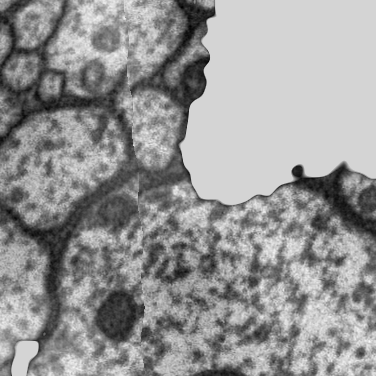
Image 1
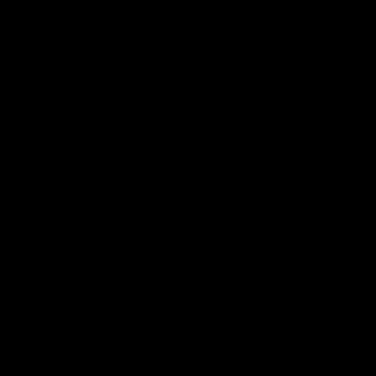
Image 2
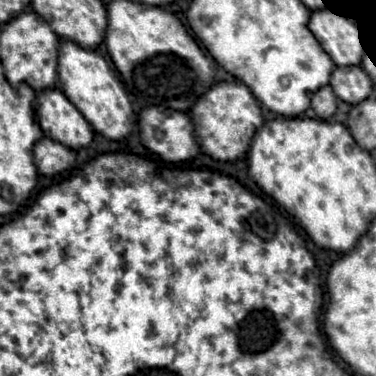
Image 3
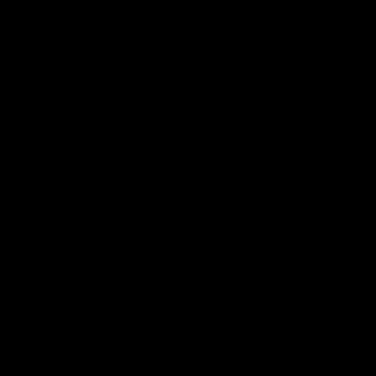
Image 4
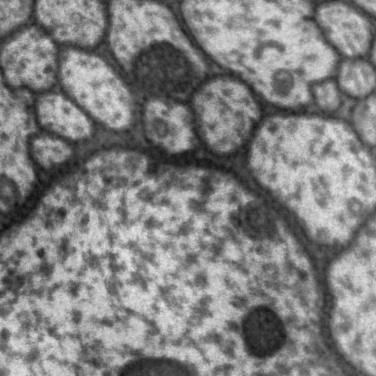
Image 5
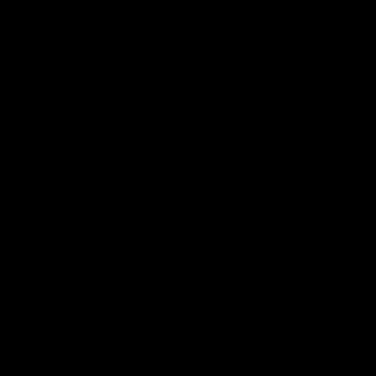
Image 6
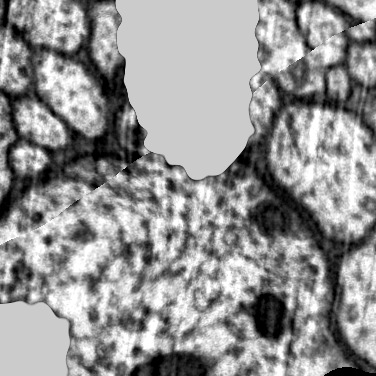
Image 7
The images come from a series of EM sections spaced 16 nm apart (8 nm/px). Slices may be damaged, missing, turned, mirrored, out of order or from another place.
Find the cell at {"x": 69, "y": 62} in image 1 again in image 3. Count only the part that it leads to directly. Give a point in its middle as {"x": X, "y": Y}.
{"x": 249, "y": 21}

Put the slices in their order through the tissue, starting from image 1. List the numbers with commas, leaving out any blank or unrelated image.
1, 7, 5, 3

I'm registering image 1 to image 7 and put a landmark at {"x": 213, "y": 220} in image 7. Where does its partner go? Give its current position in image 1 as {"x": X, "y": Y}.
{"x": 180, "y": 240}

